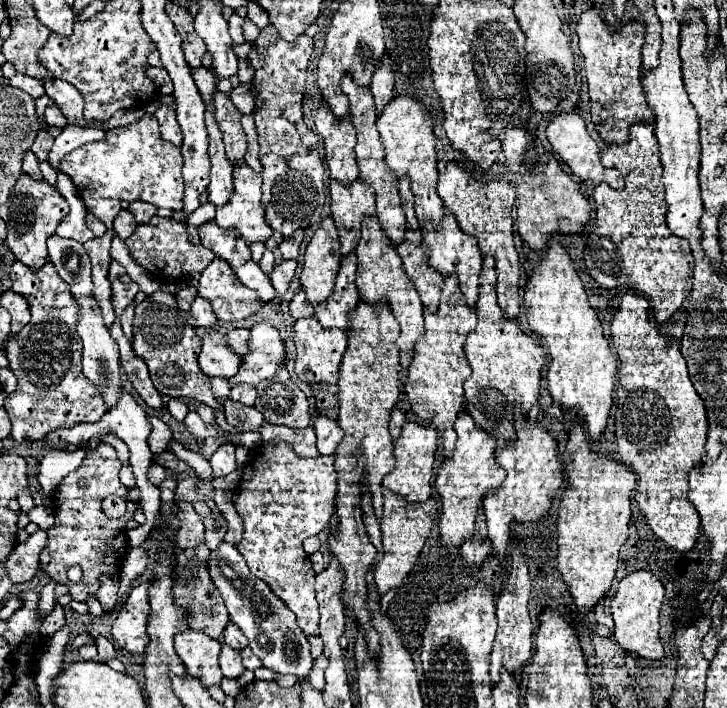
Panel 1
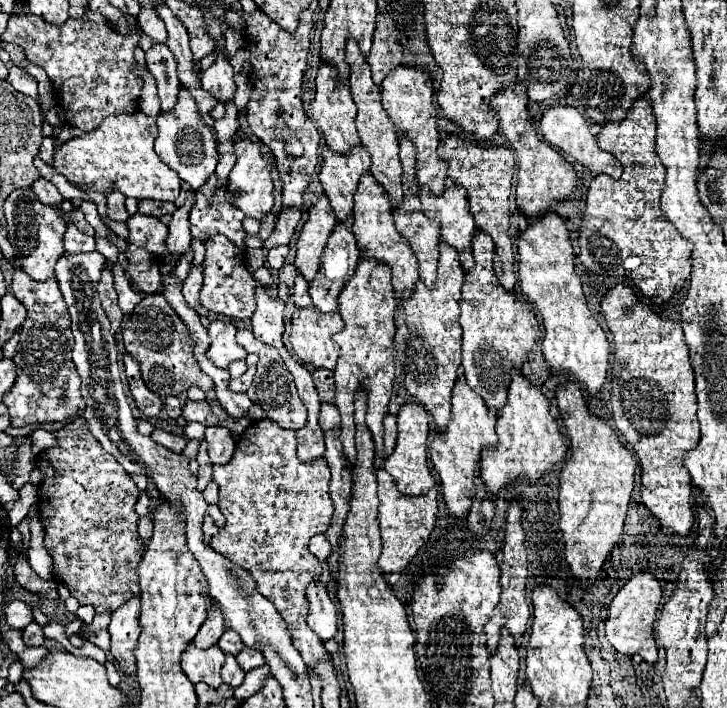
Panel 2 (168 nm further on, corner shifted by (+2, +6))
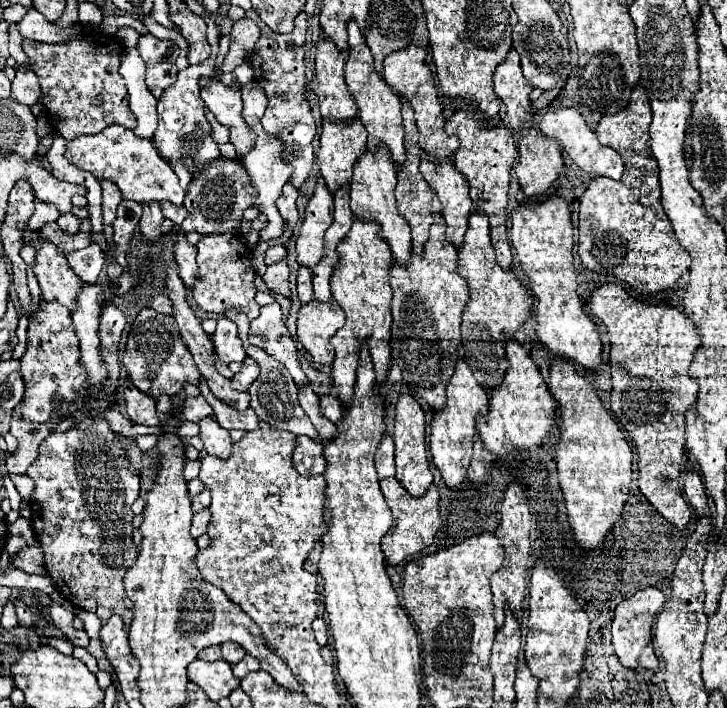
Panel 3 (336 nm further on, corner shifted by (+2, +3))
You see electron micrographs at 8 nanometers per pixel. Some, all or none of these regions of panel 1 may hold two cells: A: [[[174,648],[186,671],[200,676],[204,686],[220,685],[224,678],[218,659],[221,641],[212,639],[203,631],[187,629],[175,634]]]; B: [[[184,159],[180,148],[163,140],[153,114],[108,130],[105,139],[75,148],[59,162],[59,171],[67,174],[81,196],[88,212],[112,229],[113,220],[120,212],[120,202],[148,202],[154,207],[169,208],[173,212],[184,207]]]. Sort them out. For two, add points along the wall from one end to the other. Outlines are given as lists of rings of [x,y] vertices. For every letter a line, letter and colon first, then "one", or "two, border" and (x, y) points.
A: one
B: one

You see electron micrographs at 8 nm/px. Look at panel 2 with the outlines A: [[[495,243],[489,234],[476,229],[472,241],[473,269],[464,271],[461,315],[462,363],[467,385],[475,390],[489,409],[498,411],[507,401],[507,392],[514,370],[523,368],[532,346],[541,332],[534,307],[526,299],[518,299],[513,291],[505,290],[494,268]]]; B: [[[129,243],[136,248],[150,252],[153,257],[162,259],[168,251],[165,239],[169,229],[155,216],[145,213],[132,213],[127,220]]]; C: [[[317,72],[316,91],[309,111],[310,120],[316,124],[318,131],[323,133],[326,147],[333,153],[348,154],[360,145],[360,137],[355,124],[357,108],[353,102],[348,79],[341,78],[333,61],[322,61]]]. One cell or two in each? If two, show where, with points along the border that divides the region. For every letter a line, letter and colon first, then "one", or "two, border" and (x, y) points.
A: one
B: one
C: one

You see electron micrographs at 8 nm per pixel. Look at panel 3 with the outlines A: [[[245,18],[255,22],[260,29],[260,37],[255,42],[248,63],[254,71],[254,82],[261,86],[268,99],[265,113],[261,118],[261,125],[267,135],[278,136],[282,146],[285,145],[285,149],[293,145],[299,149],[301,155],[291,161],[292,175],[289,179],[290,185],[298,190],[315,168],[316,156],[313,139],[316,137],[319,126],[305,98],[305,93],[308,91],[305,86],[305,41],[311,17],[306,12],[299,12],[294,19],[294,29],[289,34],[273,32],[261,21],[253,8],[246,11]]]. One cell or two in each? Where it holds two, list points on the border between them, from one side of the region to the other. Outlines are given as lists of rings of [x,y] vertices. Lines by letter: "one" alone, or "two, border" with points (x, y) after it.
A: one

